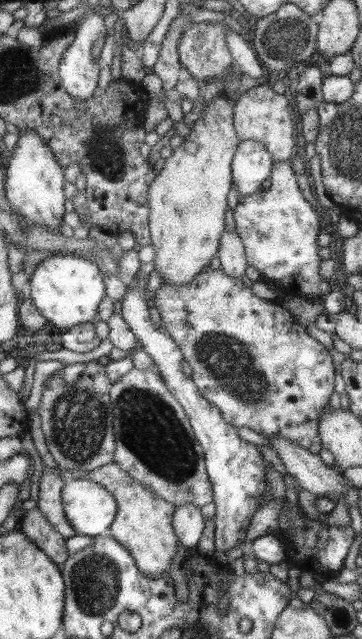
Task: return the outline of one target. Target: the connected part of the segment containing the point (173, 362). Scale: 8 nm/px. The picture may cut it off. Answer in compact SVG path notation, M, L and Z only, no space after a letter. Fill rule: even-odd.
M141 264L137 273L137 283L126 287L125 296L121 301L121 317L134 335L138 347L152 359L154 367L159 371L166 387L188 416L190 427L195 439L202 447L204 466L211 482L214 503L214 549L227 551L235 545L245 541L245 529L250 522L251 514L258 507L258 497L264 490L264 471L269 467L261 457L257 445L245 442L237 436L237 429L233 428L223 416L217 406L209 403L199 392L193 379L188 379L181 372L183 355L177 343L171 336L163 336L153 326L149 318L149 311L144 299L144 278L149 277L153 269L152 264Z

